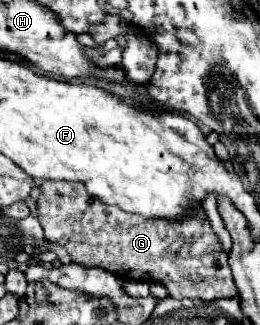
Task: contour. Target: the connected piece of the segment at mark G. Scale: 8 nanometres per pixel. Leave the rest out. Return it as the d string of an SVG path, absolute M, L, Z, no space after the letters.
M45 180L37 200L37 218L45 230L45 238L61 244L69 252L73 264L97 266L117 274L121 280L161 282L175 300L217 300L237 296L227 254L211 230L205 212L183 222L145 220L117 206L105 206L89 198L83 190L73 190L69 182Z

